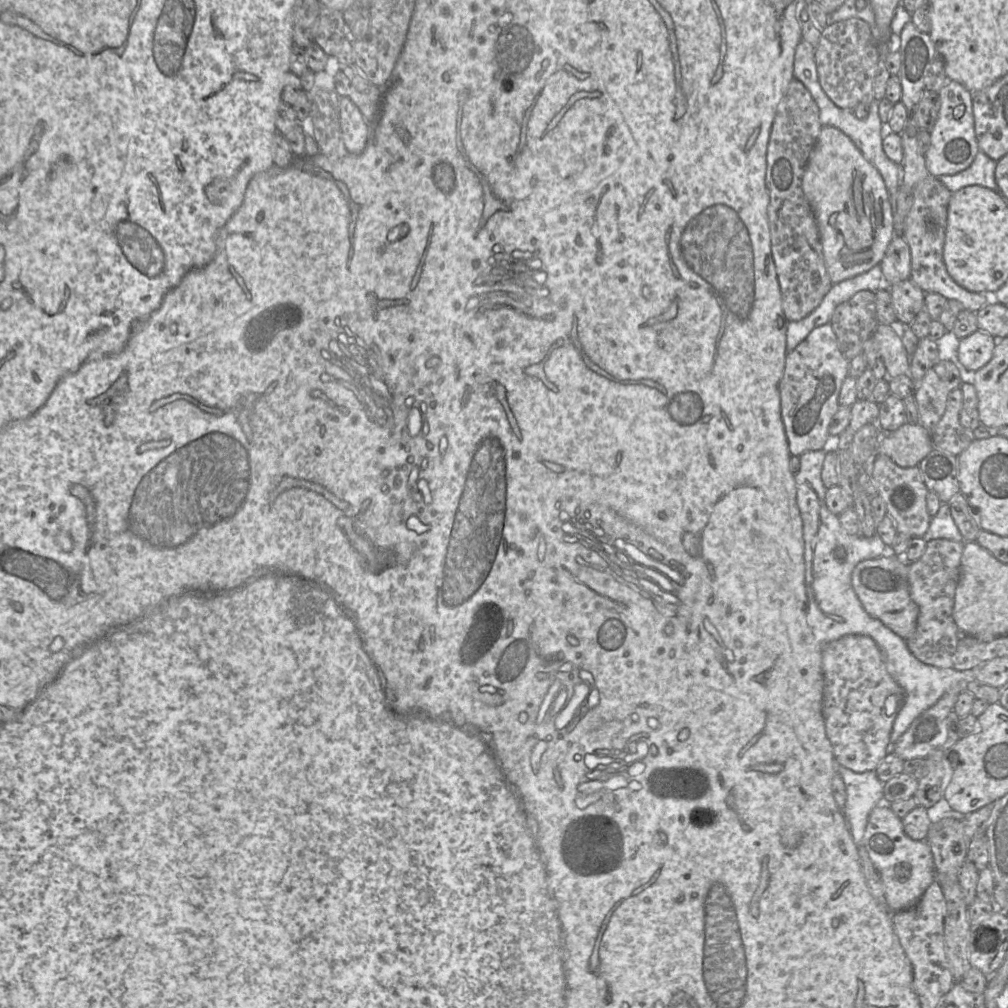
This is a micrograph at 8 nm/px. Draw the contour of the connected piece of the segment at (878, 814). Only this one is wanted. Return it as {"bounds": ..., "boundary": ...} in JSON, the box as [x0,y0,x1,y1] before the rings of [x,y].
{"bounds":[863,800,935,913],"boundary":[[[886,800],[871,810],[863,846],[883,882],[887,909],[891,913],[915,905],[935,881],[934,860],[927,841],[908,837],[904,832],[902,820],[892,811]]]}

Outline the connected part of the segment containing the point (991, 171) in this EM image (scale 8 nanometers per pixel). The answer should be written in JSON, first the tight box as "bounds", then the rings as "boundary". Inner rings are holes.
{"bounds":[938,150,1002,196],"boundary":[[[979,150],[968,168],[956,174],[940,175],[938,178],[952,193],[965,186],[980,185],[1002,196],[995,181],[995,169],[996,161]]]}

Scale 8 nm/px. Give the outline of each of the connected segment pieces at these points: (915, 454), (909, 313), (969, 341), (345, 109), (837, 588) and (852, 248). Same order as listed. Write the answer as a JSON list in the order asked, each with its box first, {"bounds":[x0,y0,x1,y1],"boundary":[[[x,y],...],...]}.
[{"bounds":[878,423,934,466],"boundary":[[[905,423],[897,430],[884,434],[878,446],[878,453],[892,459],[898,466],[918,466],[934,449],[931,433],[920,423]]]},{"bounds":[889,278,925,325],"boundary":[[[910,278],[889,286],[896,318],[900,325],[911,325],[916,315],[925,308],[925,292]]]},{"bounds":[958,330,997,371],"boundary":[[[977,330],[960,339],[958,359],[970,371],[977,371],[992,358],[997,339],[986,332]]]},{"bounds":[338,96,372,155],"boundary":[[[339,96],[338,106],[345,148],[352,155],[360,154],[366,147],[372,123],[364,119],[358,107],[348,97]]]},{"bounds":[795,450,976,746],"boundary":[[[825,450],[804,452],[800,456],[800,471],[795,475],[796,503],[803,526],[805,585],[808,597],[807,624],[812,630],[814,637],[821,645],[850,634],[866,635],[877,643],[884,657],[884,662],[889,674],[904,690],[904,702],[894,720],[890,735],[890,745],[893,746],[899,737],[908,729],[913,720],[922,712],[933,706],[952,685],[976,679],[973,678],[973,669],[954,670],[951,668],[938,668],[919,661],[908,649],[906,640],[895,634],[880,620],[870,616],[865,611],[853,589],[852,572],[855,566],[861,561],[876,559],[883,556],[884,553],[887,553],[886,545],[877,533],[872,537],[847,534],[840,525],[839,517],[828,510],[825,501],[827,489],[821,478],[825,455]]]},{"bounds":[802,126,896,284],"boundary":[[[823,126],[802,177],[833,284],[878,265],[896,234],[888,191],[878,170],[841,130]]]}]

